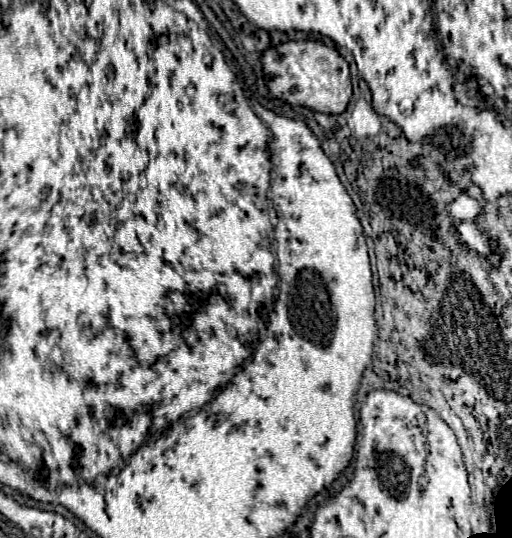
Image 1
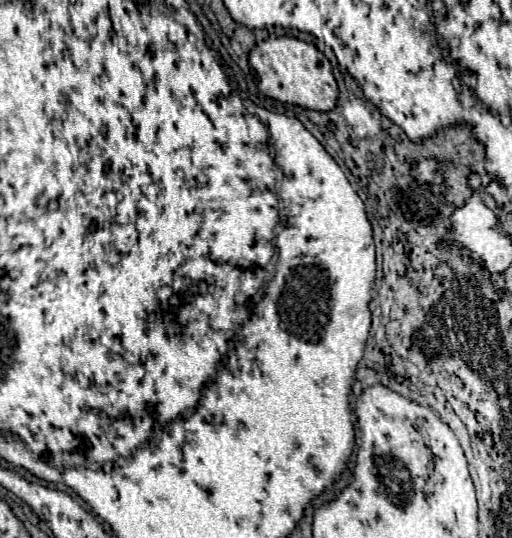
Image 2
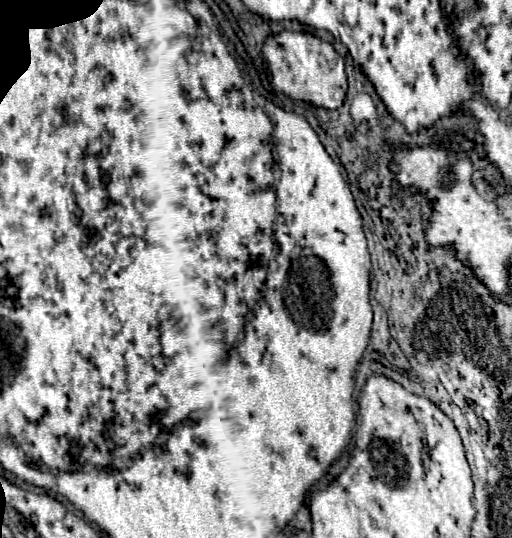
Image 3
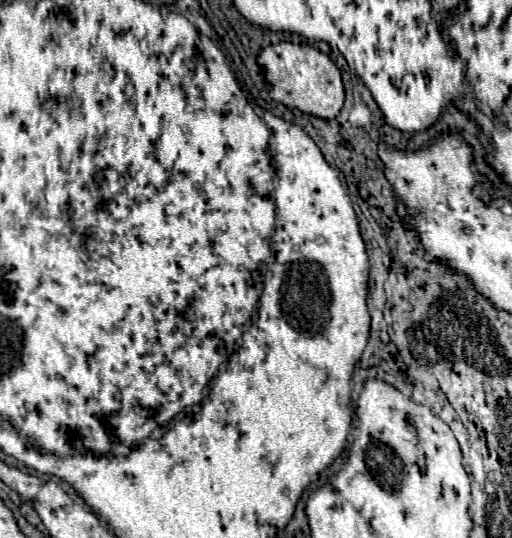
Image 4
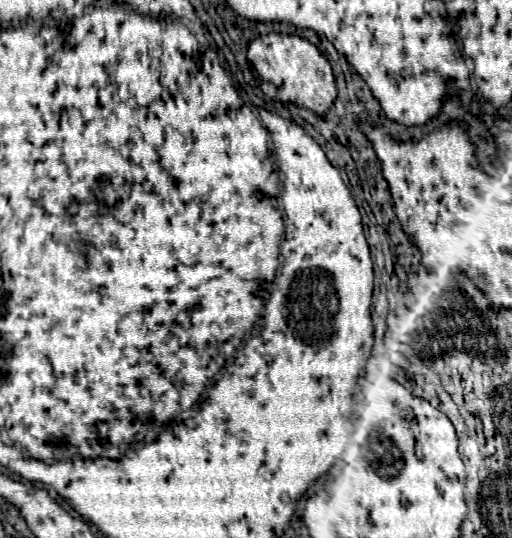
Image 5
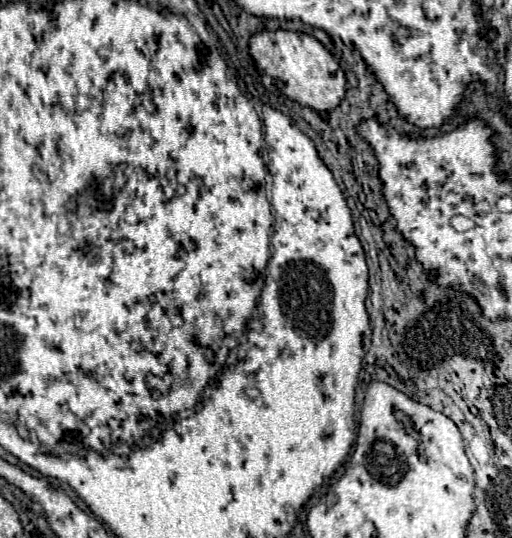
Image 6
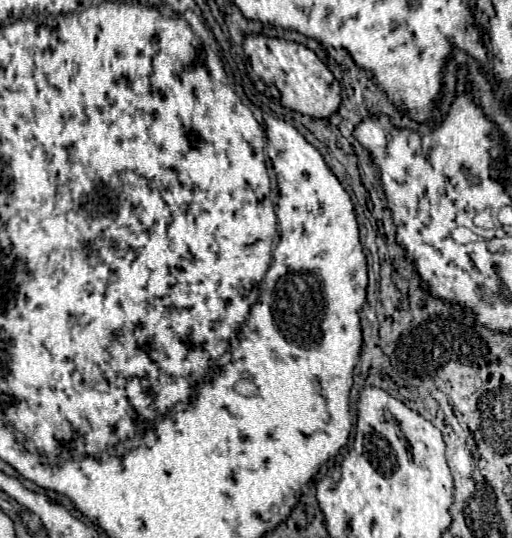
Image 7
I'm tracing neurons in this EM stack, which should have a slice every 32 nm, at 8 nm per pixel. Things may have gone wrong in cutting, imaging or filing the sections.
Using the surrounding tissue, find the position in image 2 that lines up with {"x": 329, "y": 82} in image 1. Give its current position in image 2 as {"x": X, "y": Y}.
{"x": 311, "y": 77}

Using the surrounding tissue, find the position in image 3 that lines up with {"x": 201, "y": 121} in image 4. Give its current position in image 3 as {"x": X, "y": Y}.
{"x": 202, "y": 112}

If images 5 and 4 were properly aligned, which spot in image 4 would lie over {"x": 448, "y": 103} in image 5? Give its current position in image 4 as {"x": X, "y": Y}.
{"x": 446, "y": 103}

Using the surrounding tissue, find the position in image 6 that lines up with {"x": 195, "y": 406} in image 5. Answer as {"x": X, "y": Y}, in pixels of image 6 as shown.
{"x": 198, "y": 406}

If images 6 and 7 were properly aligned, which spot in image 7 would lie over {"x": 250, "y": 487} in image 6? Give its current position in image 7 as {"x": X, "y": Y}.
{"x": 254, "y": 466}

